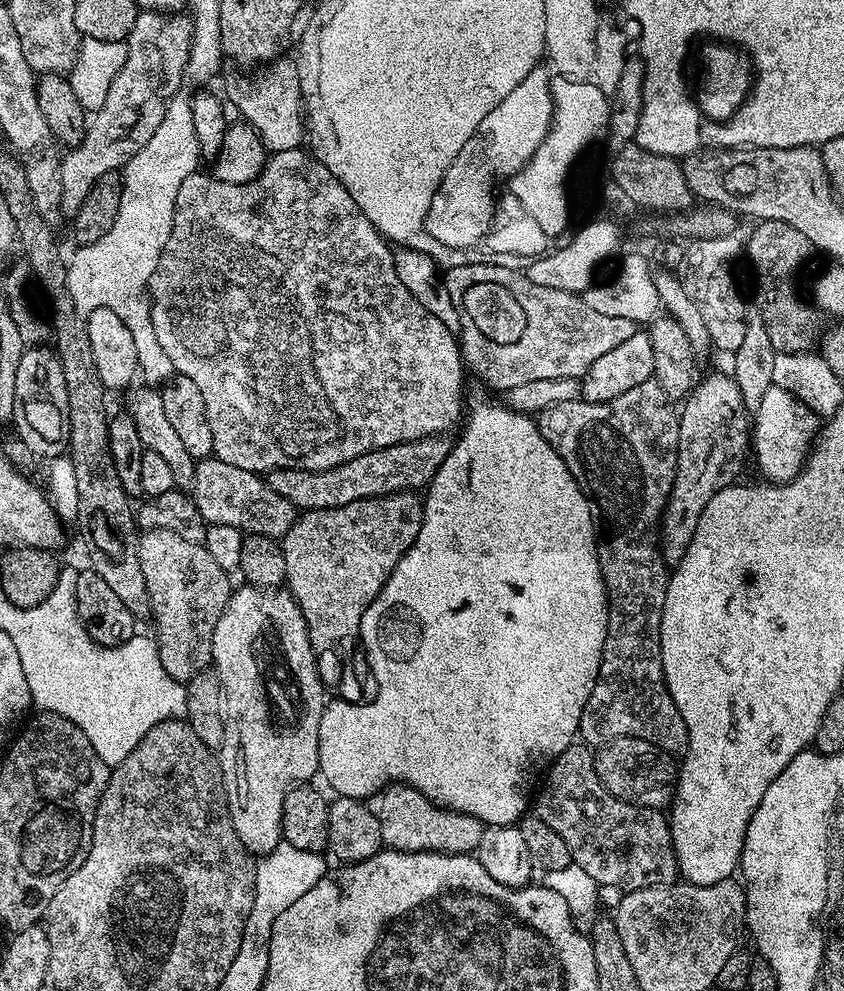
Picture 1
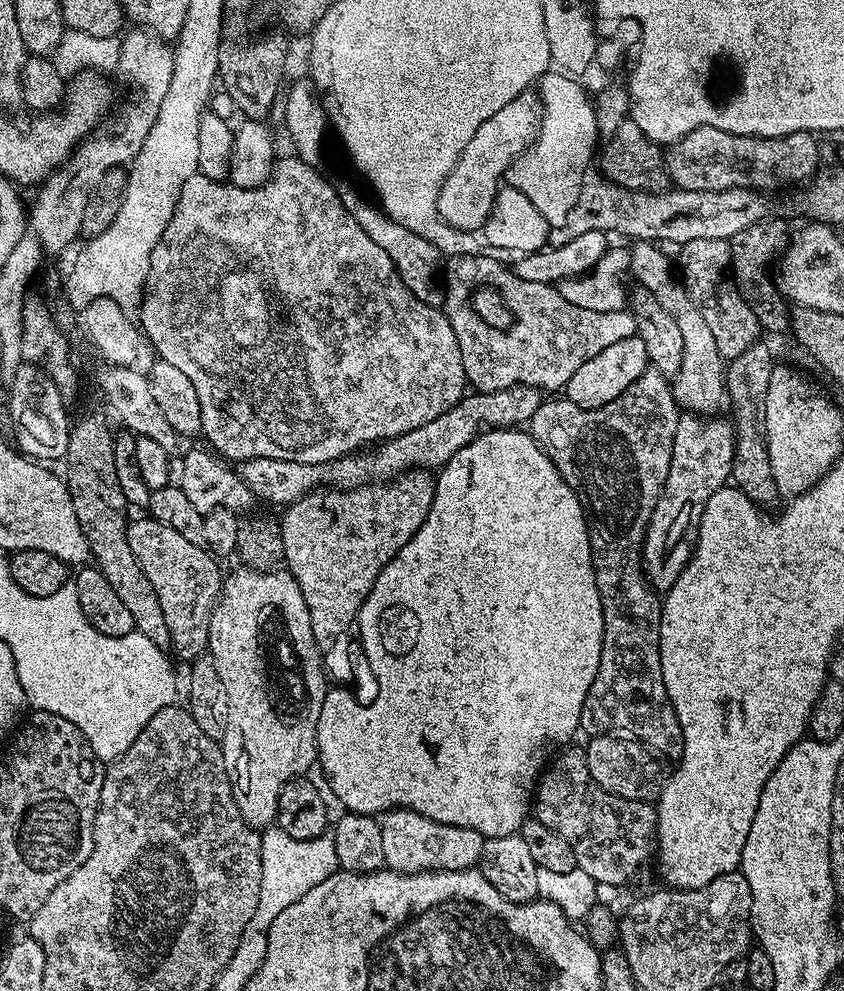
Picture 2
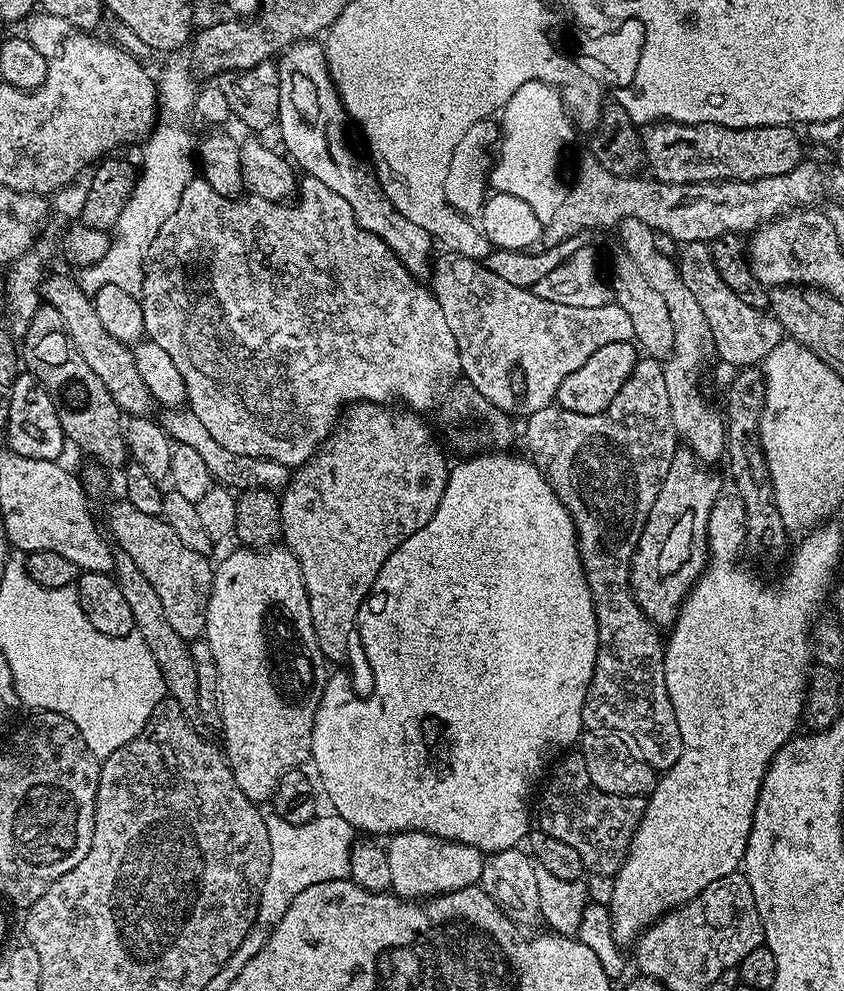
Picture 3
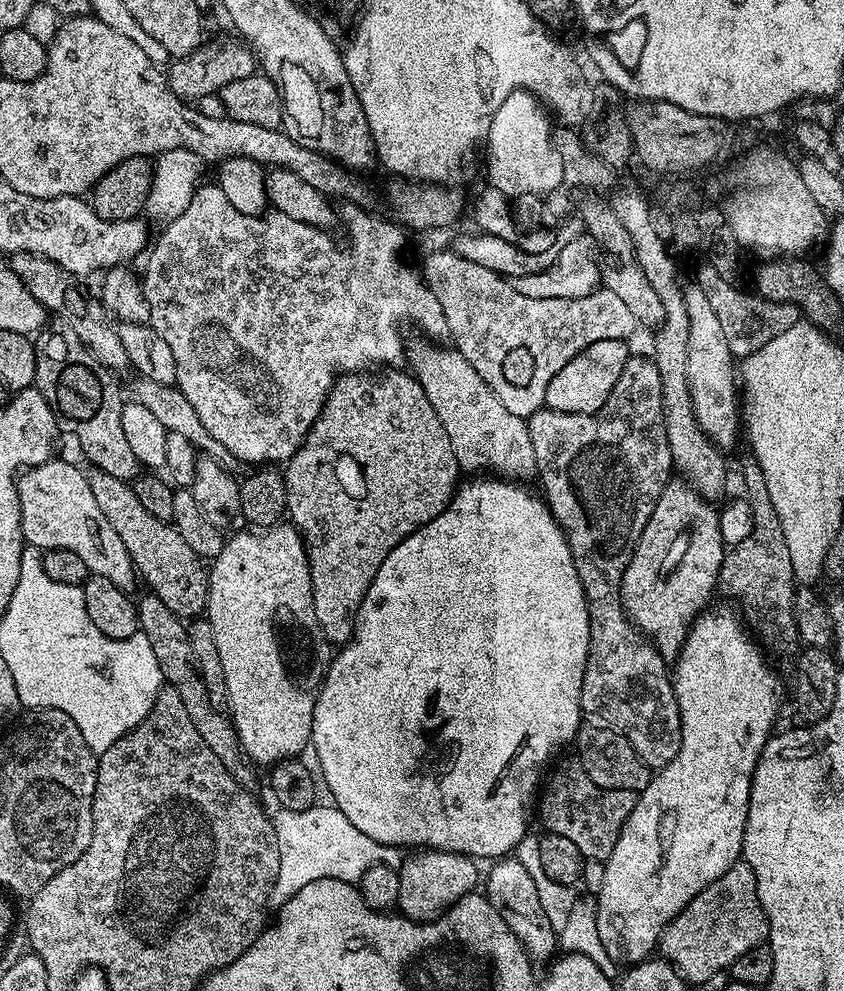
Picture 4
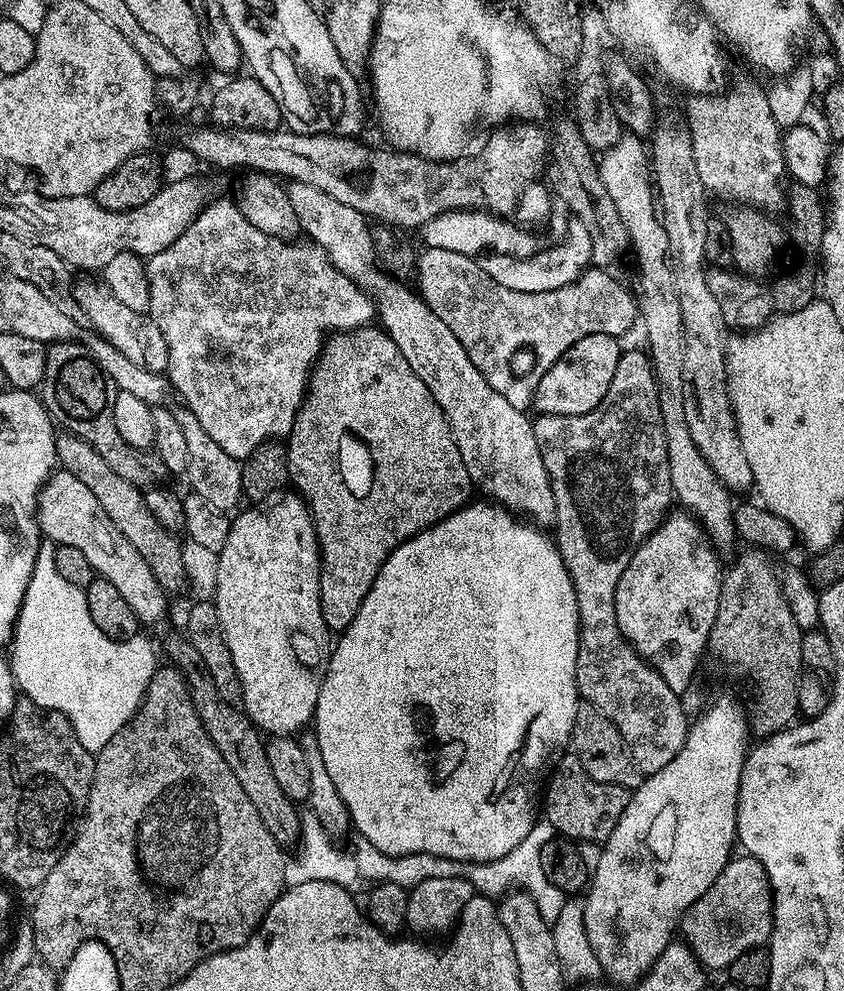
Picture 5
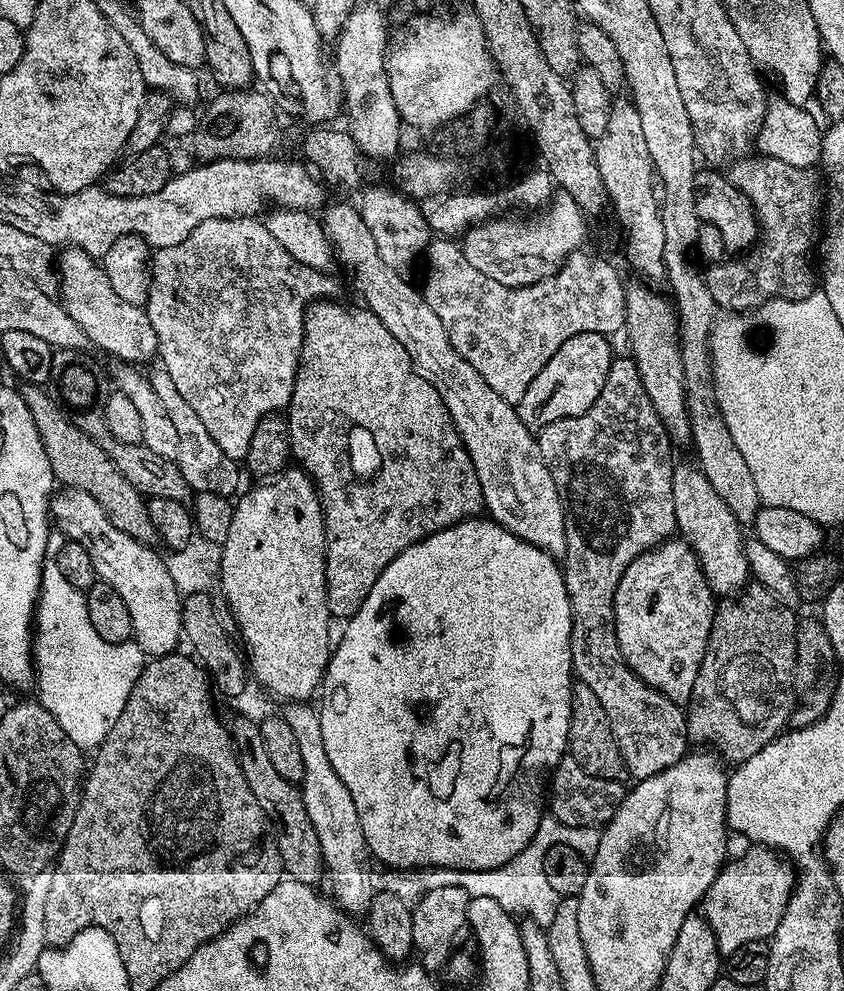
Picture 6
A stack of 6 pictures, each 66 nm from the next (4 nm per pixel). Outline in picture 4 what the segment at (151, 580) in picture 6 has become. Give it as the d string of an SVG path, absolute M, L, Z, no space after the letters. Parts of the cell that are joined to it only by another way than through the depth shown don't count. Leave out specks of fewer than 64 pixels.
M53 458L36 468L29 468L16 481L16 493L20 503L20 525L25 545L32 544L36 550L61 548L70 550L86 562L93 576L110 578L114 586L125 590L137 583L138 573L132 563L122 538L114 531L114 526L106 522L106 514L98 510L94 494L88 485L85 469L71 464L68 460Z

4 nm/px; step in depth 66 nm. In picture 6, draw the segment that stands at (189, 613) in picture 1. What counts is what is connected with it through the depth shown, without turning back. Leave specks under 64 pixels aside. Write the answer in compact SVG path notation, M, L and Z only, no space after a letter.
M28 386L23 389L22 402L30 410L34 418L34 426L38 426L38 434L42 438L42 446L46 450L46 458L50 458L50 470L57 481L61 480L64 488L86 490L98 506L102 506L104 513L122 530L122 534L130 534L138 542L152 546L157 543L158 537L154 530L154 522L150 522L148 500L140 494L122 476L106 450L102 450L94 438L86 433L69 419L68 413L45 389L40 386Z

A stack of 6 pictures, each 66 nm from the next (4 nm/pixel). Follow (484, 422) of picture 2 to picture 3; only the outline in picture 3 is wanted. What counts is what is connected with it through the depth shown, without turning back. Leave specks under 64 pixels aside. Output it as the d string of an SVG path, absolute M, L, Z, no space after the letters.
M171 409L165 413L162 423L169 436L176 444L193 447L202 456L206 468L210 470L213 479L223 487L241 492L250 489L266 489L268 491L283 491L285 485L291 480L291 469L285 464L274 462L272 459L262 459L252 455L234 454L232 450L221 446L211 437L210 430L199 421L192 409Z

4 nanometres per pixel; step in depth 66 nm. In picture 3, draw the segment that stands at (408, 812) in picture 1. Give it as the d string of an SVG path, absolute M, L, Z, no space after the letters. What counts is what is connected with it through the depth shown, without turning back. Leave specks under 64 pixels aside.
M397 832L387 841L391 891L401 900L426 900L445 892L470 888L480 883L485 853L457 840L443 840L425 832Z

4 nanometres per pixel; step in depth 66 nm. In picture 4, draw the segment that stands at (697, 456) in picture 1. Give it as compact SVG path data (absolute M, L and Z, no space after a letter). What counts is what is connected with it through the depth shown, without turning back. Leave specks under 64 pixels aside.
M669 480L654 506L654 514L650 514L646 530L642 530L638 538L626 574L622 574L620 597L625 614L668 662L675 661L680 655L692 623L709 607L708 599L711 598L712 591L715 593L718 588L720 567L726 555L726 541L722 531L721 513L712 508L715 507L693 490L687 480Z

